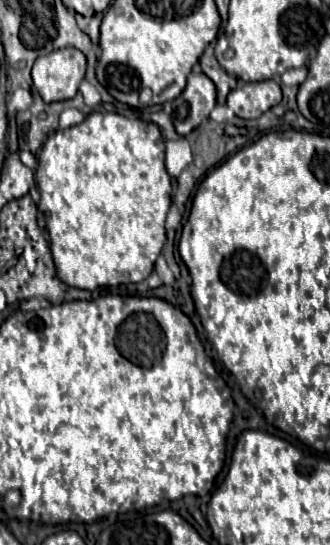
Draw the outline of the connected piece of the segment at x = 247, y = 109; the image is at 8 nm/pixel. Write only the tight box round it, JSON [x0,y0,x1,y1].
[226,79,282,119]

